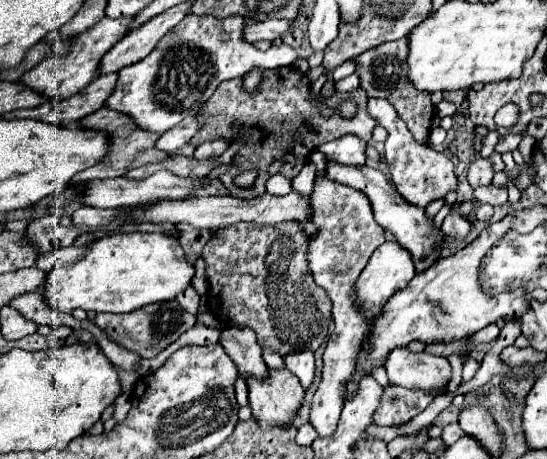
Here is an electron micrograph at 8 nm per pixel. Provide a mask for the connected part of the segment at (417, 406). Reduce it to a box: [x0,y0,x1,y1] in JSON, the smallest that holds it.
[376,386,438,426]

